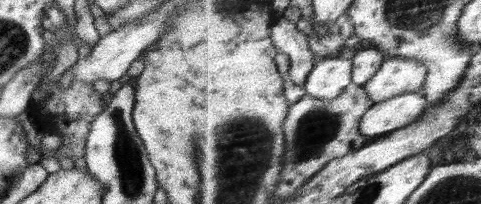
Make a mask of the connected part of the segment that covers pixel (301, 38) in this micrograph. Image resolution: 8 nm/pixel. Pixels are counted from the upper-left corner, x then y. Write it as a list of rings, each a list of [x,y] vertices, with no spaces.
[[[282,16],[273,24],[273,42],[279,51],[290,56],[289,78],[299,86],[305,86],[320,58],[315,54],[309,36],[299,31],[297,23]]]

